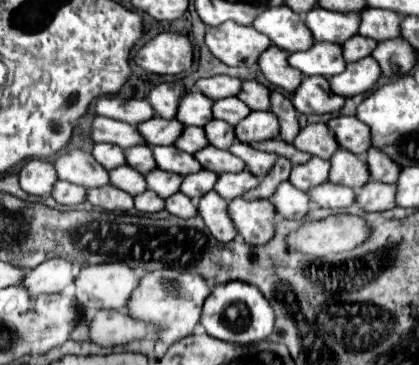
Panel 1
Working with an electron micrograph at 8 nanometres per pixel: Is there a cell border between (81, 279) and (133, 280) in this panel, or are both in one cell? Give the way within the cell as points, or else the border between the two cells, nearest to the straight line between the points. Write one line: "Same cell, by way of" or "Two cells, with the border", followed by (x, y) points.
Same cell, by way of (107, 284)

